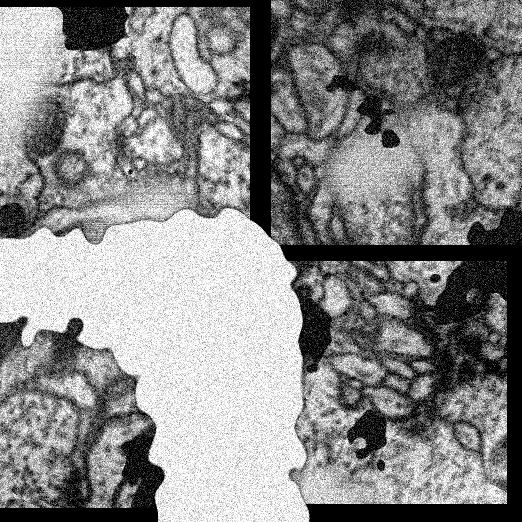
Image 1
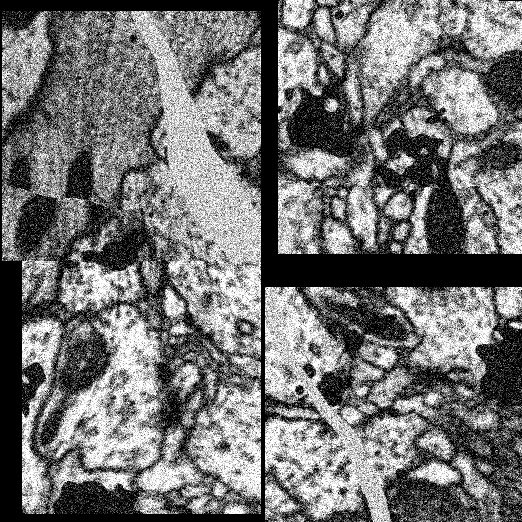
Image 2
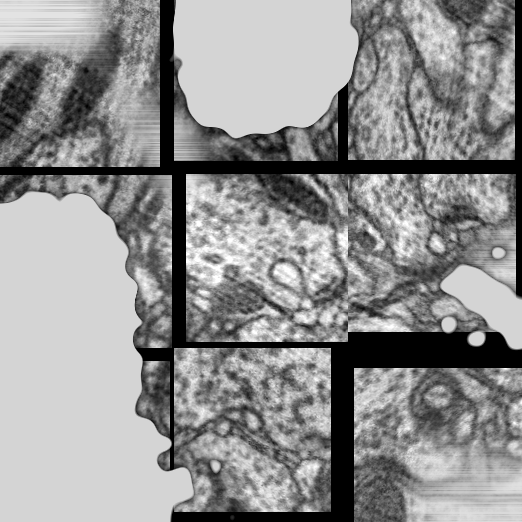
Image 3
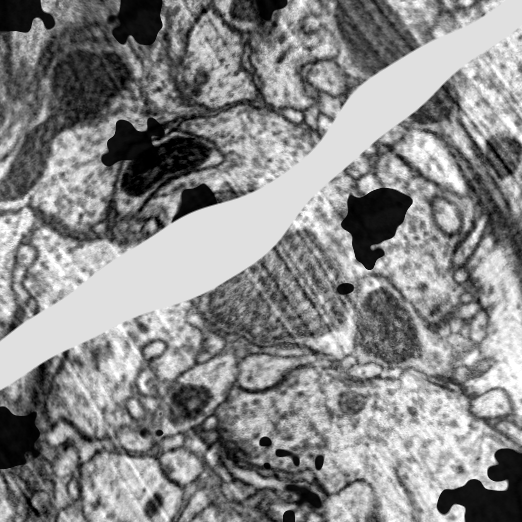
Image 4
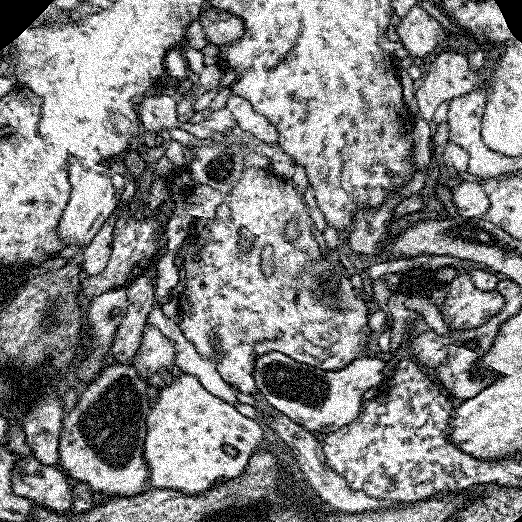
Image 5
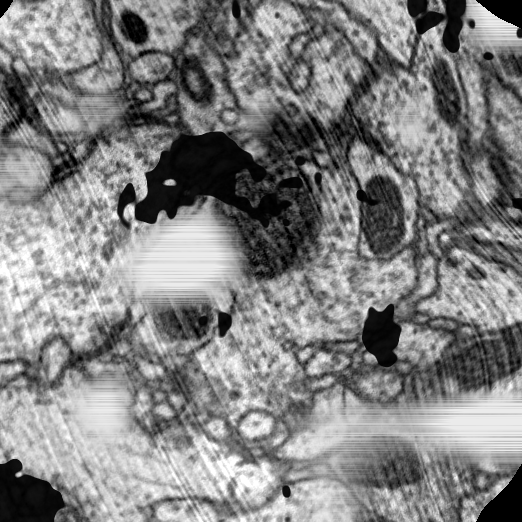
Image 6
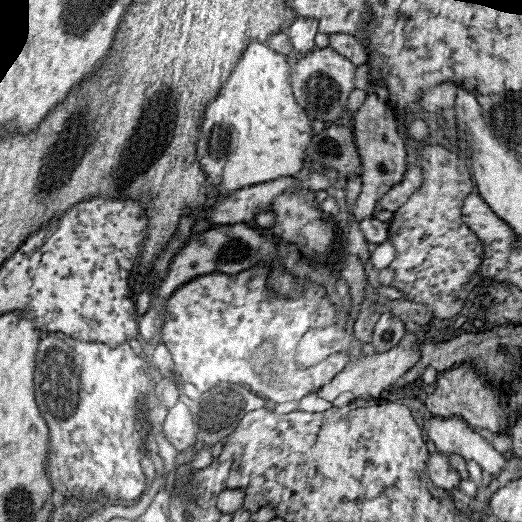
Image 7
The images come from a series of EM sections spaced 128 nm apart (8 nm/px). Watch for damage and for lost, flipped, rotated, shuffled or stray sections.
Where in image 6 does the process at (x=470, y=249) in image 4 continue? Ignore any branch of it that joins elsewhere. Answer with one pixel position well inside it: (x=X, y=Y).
(x=216, y=429)

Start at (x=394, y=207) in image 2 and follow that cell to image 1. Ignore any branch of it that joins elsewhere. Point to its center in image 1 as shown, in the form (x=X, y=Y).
(x=307, y=182)

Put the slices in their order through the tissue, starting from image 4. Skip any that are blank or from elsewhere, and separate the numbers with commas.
4, 6, 5, 1, 7, 3, 2

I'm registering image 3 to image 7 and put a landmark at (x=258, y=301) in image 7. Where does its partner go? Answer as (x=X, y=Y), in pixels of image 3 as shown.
(x=264, y=206)

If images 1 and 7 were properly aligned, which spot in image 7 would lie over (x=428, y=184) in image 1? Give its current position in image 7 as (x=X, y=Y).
(x=499, y=241)

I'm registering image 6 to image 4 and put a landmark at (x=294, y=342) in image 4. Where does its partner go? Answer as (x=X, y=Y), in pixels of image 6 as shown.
(x=200, y=206)

